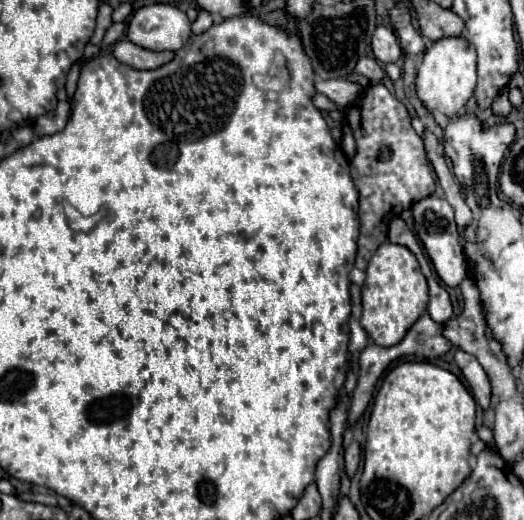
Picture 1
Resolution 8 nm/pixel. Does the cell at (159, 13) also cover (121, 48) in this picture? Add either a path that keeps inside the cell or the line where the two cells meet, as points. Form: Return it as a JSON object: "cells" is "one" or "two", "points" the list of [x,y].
{"cells":"two","points":[[125,38],[131,40],[133,44],[141,46],[141,48],[148,48],[149,50],[154,51],[170,50],[174,53]]}

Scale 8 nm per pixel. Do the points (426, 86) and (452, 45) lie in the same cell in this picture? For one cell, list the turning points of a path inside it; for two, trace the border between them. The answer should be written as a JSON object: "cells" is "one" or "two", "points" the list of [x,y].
{"cells":"one","points":[[426,84],[432,75]]}

